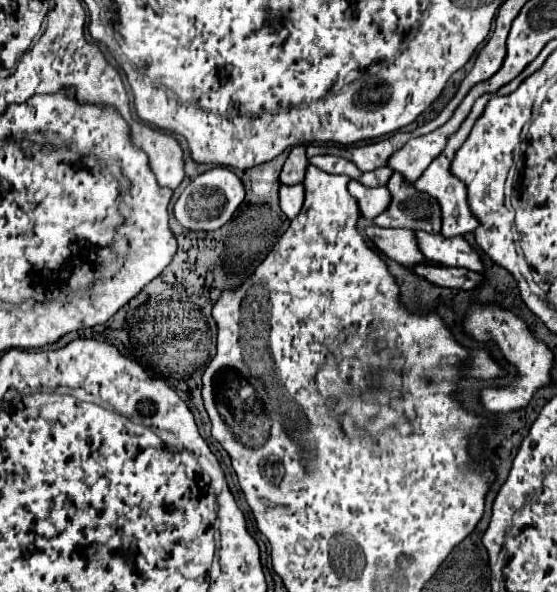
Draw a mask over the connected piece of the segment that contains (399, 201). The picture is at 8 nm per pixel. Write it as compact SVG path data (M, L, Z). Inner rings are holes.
M393 172L391 180L385 186L391 192L391 204L387 206L387 212L381 212L373 220L377 226L425 230L433 234L439 232L441 212L437 200L431 200L431 196L417 192L403 180L399 172Z

